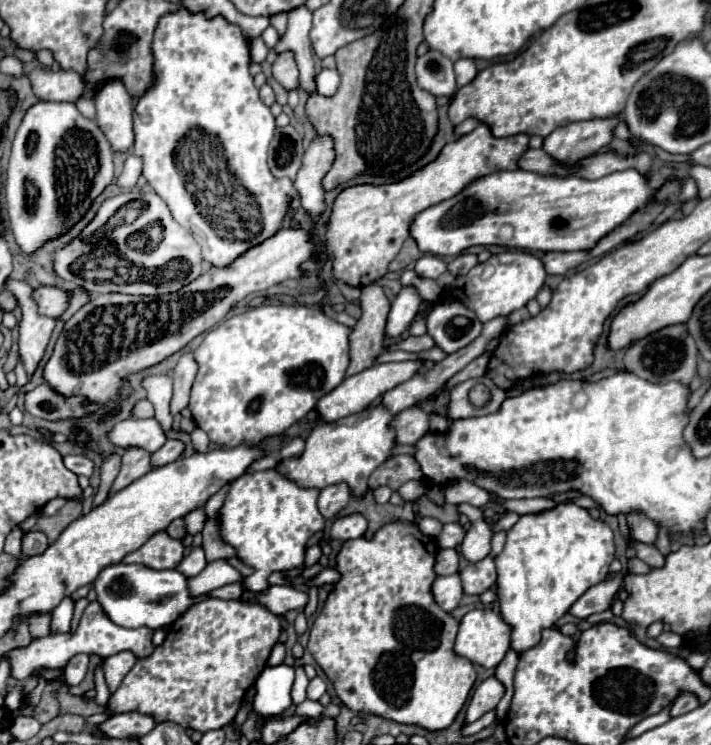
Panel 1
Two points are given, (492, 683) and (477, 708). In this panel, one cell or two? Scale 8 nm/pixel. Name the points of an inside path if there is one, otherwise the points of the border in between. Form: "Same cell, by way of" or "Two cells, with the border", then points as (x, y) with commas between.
Same cell, by way of (484, 696), (481, 709)

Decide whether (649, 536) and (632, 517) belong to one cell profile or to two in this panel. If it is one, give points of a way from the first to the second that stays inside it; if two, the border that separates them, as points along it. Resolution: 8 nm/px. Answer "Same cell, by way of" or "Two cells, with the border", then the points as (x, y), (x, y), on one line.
Same cell, by way of (643, 524)

